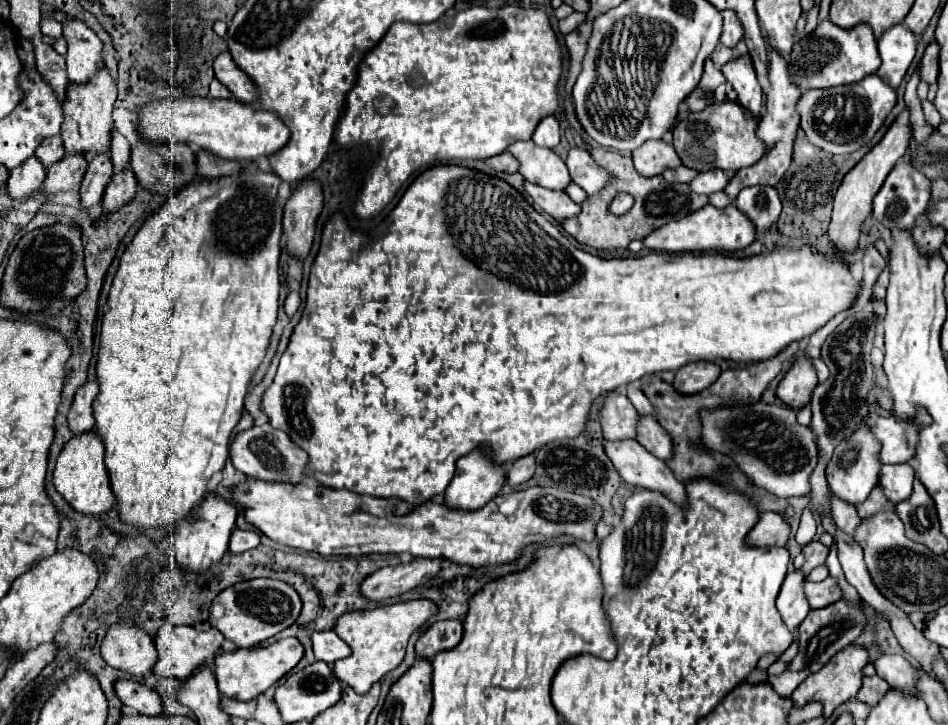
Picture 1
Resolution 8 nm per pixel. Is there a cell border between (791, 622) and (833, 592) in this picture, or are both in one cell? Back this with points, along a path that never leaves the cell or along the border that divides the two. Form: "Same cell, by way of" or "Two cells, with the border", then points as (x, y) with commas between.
Two cells, with the border (806, 581), (804, 582), (804, 592), (807, 596), (808, 604), (811, 606), (812, 610)

